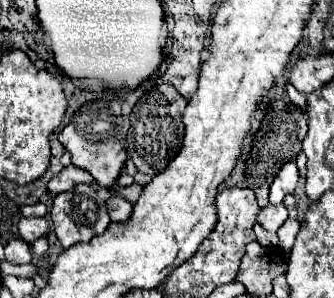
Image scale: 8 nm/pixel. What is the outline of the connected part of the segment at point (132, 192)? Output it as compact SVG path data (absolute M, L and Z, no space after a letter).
M133 183L133 185L129 185L129 187L123 187L121 191L113 191L113 189L111 189L113 195L121 195L121 197L125 197L125 199L131 201L131 203L137 201L137 197L141 195L141 191L143 191L143 187L141 187L139 183Z

